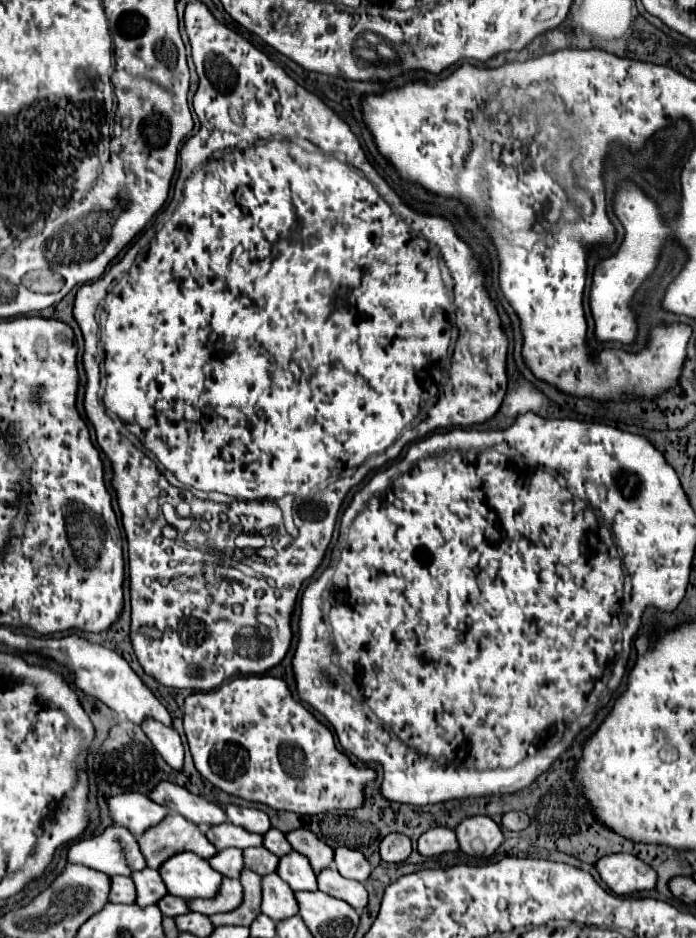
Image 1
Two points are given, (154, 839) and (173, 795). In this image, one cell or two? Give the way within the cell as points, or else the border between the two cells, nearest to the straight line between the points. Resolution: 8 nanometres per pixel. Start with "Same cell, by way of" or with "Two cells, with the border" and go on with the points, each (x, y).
Two cells, with the border (169, 813), (182, 815), (188, 821), (204, 829)

